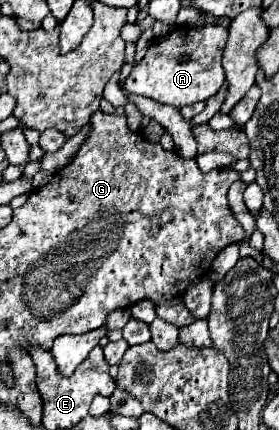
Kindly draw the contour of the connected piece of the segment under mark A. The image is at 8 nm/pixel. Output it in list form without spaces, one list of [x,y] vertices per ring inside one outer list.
[[[211,23],[203,27],[175,27],[169,35],[159,37],[149,45],[145,57],[133,67],[133,71],[125,79],[125,93],[143,95],[177,109],[197,101],[207,101],[221,89],[225,81],[223,67],[219,65],[223,41],[227,41],[227,29],[223,25]]]

